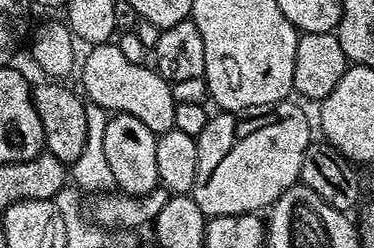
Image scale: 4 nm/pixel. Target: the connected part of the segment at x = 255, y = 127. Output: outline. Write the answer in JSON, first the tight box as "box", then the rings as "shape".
{"box":[191,99,311,218],"shape":[[[286,99],[256,115],[246,116],[249,118],[237,126],[233,126],[229,118],[232,116],[210,116],[207,127],[203,127],[197,137],[199,171],[195,171],[191,194],[206,218],[260,214],[272,207],[283,191],[298,184],[303,155],[311,144],[311,137],[309,117],[296,103]]]}

